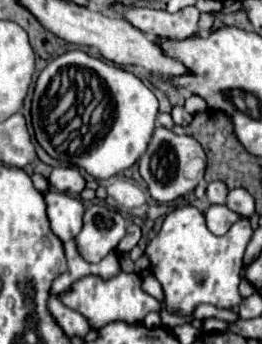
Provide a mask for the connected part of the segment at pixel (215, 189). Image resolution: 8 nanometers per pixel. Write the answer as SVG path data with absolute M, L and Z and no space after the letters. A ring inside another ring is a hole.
M214 181L214 183L210 183L210 185L208 185L206 195L208 195L210 203L226 203L228 187L226 187L222 181Z

